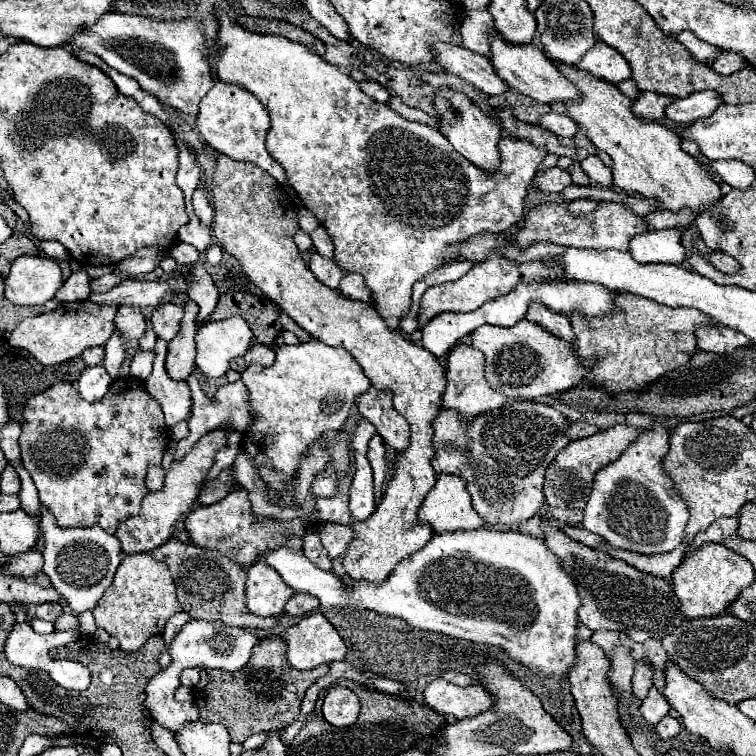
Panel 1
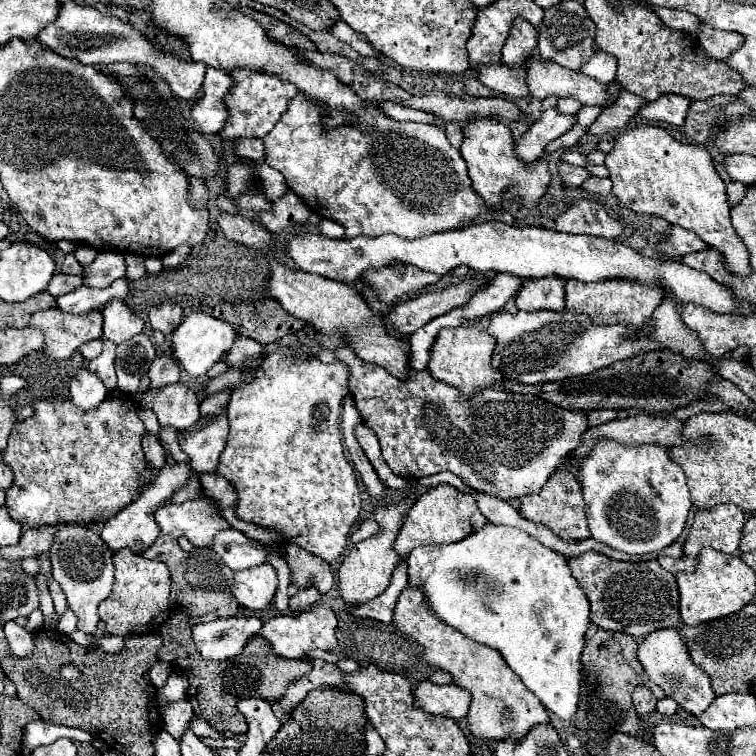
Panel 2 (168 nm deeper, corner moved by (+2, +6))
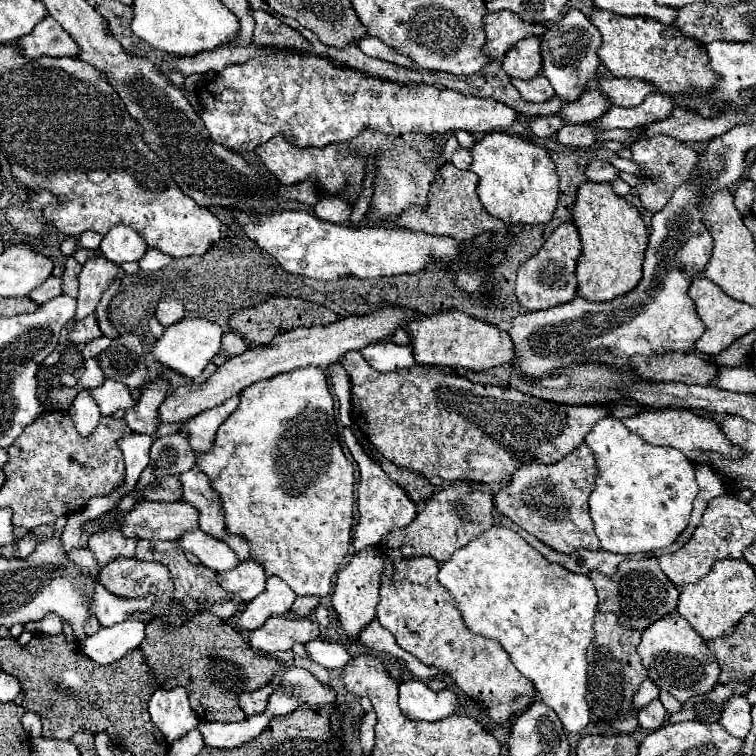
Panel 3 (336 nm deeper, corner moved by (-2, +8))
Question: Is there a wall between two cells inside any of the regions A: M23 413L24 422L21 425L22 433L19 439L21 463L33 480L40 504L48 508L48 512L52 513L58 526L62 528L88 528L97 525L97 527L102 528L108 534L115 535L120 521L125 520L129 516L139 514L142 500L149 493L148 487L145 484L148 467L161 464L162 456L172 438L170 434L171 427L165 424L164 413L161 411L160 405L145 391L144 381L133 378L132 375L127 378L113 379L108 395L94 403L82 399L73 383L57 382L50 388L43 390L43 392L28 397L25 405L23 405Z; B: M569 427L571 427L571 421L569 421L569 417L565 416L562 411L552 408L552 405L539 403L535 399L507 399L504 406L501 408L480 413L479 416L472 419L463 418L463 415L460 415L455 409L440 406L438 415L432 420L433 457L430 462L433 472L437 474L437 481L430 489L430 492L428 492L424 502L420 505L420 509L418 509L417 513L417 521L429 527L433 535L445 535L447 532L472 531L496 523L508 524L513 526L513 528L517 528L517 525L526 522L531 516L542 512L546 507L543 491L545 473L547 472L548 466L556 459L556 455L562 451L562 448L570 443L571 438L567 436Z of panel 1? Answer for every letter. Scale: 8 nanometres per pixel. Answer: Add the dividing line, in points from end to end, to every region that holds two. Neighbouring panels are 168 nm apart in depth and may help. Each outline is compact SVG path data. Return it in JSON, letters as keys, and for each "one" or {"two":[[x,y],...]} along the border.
{"A":"one","B":{"two":[[437,475],[441,472],[451,472],[466,482],[471,507],[486,525]]}}

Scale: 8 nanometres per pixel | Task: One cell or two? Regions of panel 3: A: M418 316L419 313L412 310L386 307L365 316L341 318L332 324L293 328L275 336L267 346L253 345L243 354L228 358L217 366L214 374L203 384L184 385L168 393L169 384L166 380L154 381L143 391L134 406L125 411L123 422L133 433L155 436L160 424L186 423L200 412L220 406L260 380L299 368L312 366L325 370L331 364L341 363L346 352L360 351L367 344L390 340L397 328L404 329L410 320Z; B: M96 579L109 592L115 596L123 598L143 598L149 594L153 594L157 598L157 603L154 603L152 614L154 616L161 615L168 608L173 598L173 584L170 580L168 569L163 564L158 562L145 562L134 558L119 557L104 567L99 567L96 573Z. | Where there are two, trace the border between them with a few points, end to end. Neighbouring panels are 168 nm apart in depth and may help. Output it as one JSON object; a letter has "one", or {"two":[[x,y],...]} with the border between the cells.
{"A":{"two":[[168,393],[157,408],[156,416],[159,424]]},"B":"one"}

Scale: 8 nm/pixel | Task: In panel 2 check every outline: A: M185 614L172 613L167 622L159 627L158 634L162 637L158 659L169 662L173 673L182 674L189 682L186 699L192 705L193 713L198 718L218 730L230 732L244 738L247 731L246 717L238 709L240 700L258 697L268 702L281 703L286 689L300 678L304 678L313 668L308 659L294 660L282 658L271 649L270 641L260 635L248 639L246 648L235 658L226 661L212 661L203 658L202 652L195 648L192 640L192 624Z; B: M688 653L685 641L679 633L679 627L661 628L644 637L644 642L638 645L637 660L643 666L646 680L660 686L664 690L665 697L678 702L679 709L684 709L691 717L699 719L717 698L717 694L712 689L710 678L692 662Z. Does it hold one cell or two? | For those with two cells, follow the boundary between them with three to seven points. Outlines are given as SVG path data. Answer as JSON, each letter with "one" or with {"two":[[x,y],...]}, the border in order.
{"A":"one","B":"one"}

